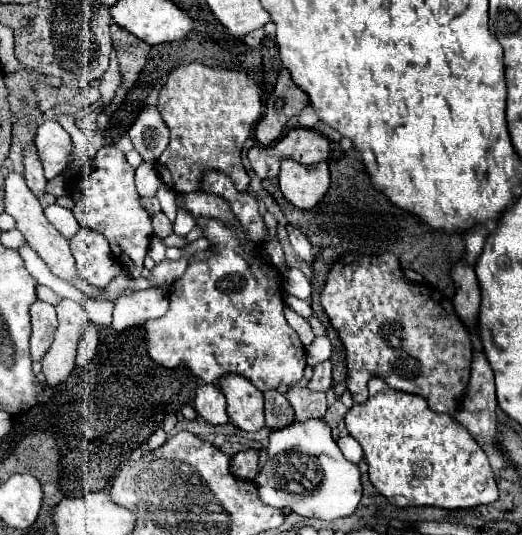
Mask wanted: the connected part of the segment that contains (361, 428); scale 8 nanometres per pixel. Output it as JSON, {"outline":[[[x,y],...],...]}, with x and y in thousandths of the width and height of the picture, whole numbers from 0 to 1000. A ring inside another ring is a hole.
{"outline":[[[734,708],[707,712],[707,750],[676,757],[661,776],[661,794],[672,817],[688,824],[707,869],[707,892],[718,914],[761,948],[845,948],[845,951],[898,951],[952,936],[956,918],[937,858],[921,832],[898,806],[872,791],[860,776],[841,776],[822,764],[818,746],[749,727]]]}

